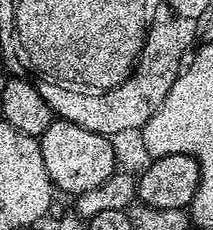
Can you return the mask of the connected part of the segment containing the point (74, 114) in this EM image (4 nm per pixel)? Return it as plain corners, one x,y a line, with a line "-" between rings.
164,33
156,34
148,41
148,49
144,52
144,61
139,72
135,72
124,81
124,88
117,89
108,97
81,97
76,95
76,87
65,87
63,84
47,82
39,84
39,93
46,99
50,111
59,120
78,123
78,127
86,127
86,131
94,131
103,137
115,138
116,133
139,131
148,122
150,115
162,107
162,99
170,95
170,87
174,87
174,79
178,79
181,66
164,65
164,61
172,61
176,53

